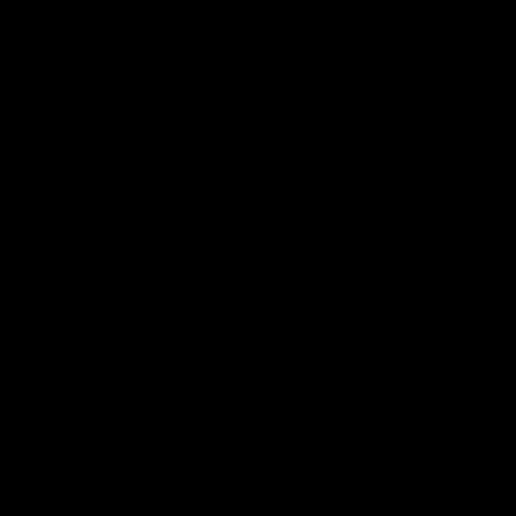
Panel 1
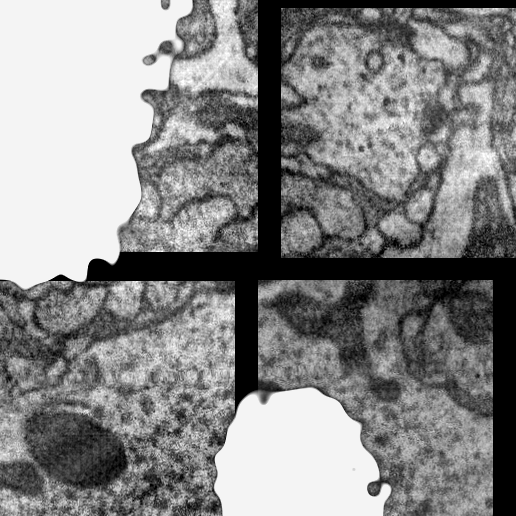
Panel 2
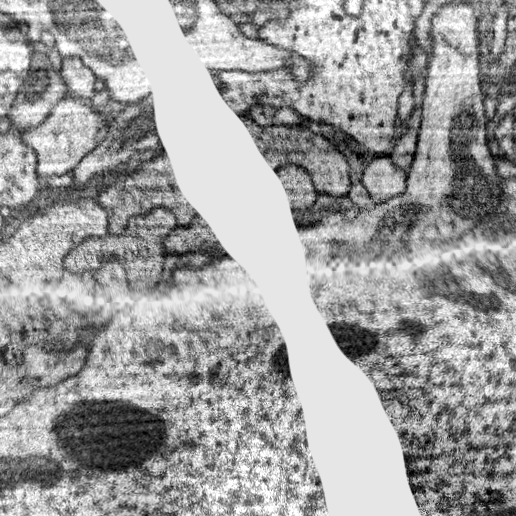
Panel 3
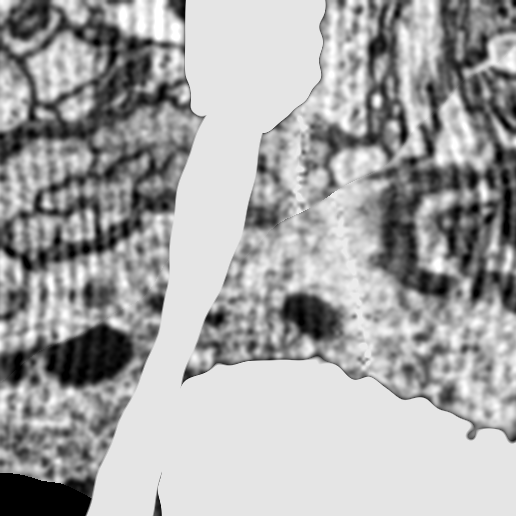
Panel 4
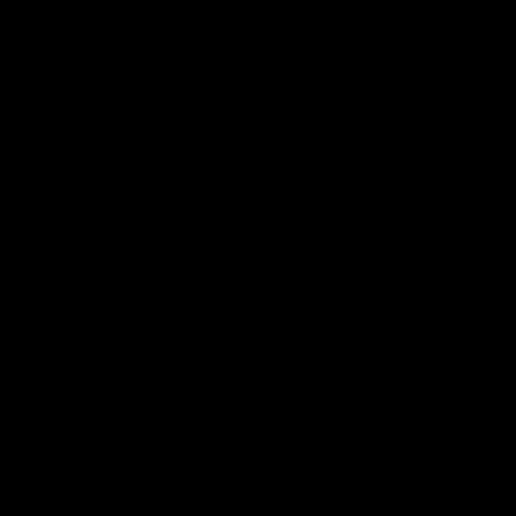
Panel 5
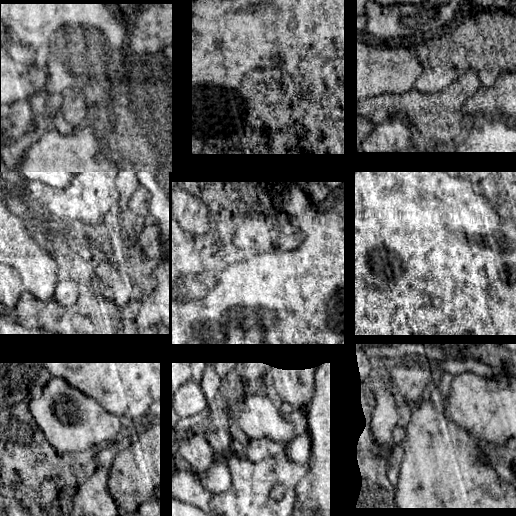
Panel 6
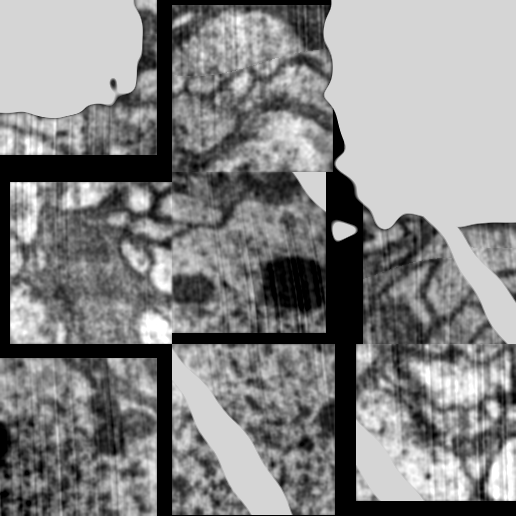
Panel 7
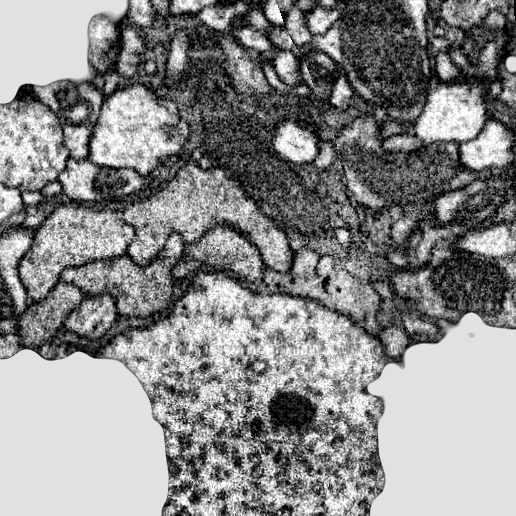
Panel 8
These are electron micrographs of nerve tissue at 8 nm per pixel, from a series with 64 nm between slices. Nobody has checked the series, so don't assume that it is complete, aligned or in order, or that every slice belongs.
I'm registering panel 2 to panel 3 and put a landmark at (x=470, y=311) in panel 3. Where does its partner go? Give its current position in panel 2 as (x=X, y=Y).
(x=373, y=394)

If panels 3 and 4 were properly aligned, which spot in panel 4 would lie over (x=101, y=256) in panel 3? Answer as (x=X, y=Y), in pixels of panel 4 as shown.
(x=77, y=194)

